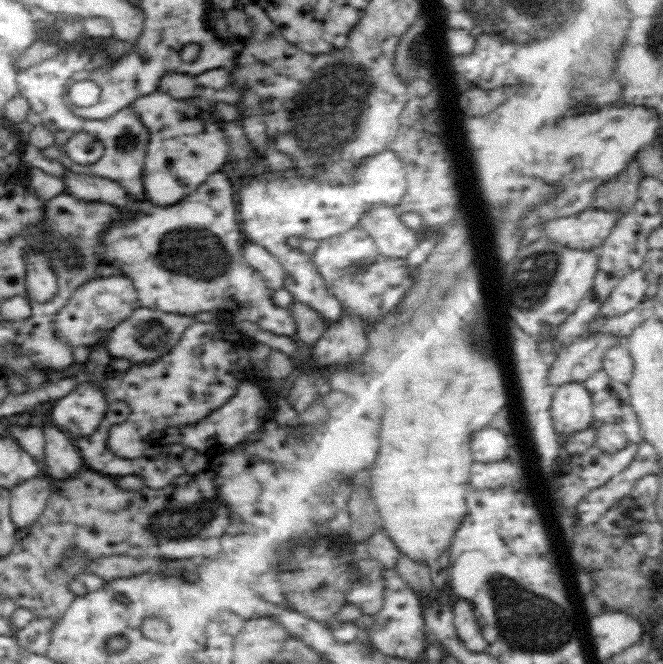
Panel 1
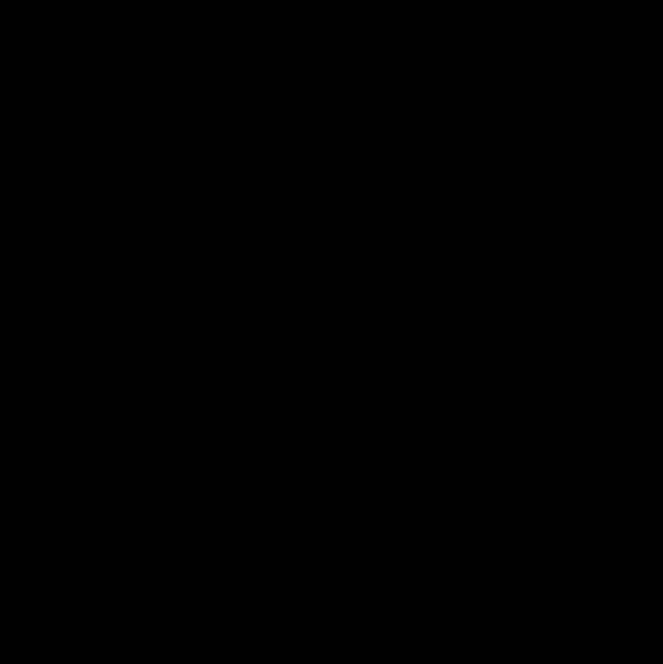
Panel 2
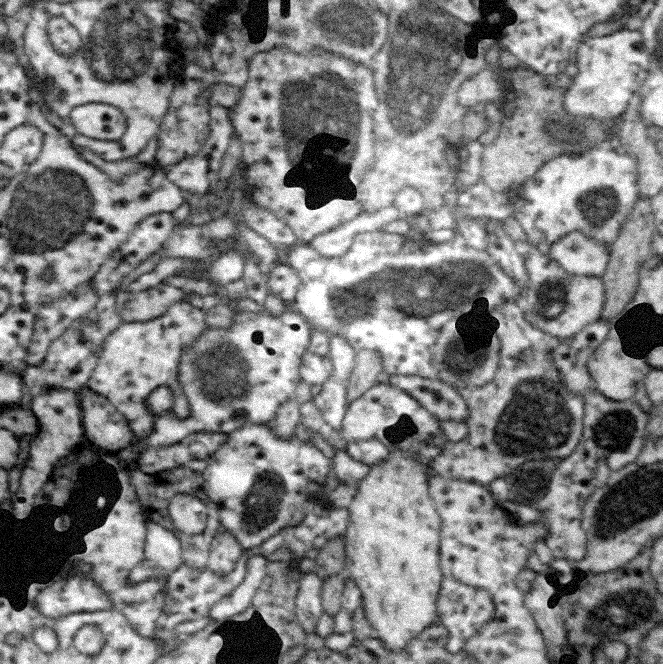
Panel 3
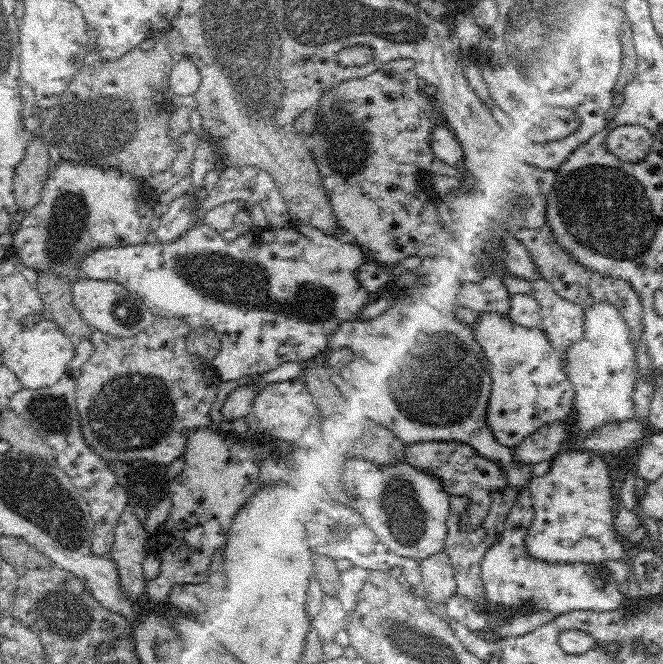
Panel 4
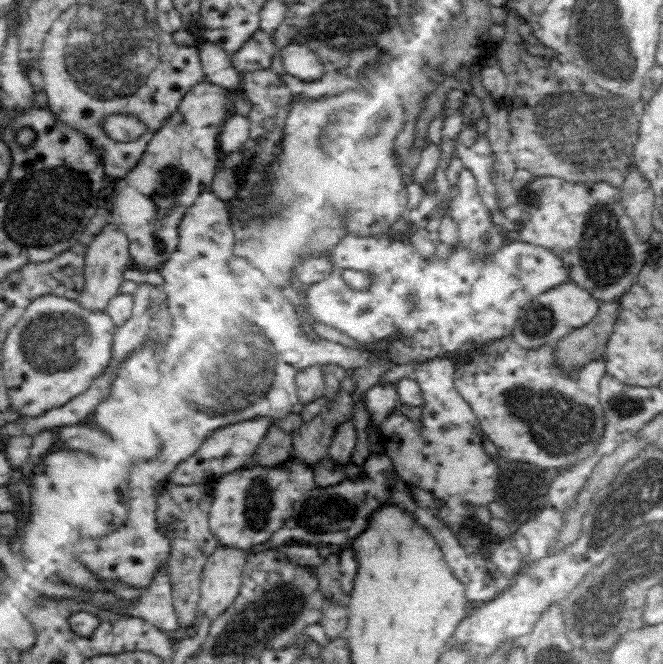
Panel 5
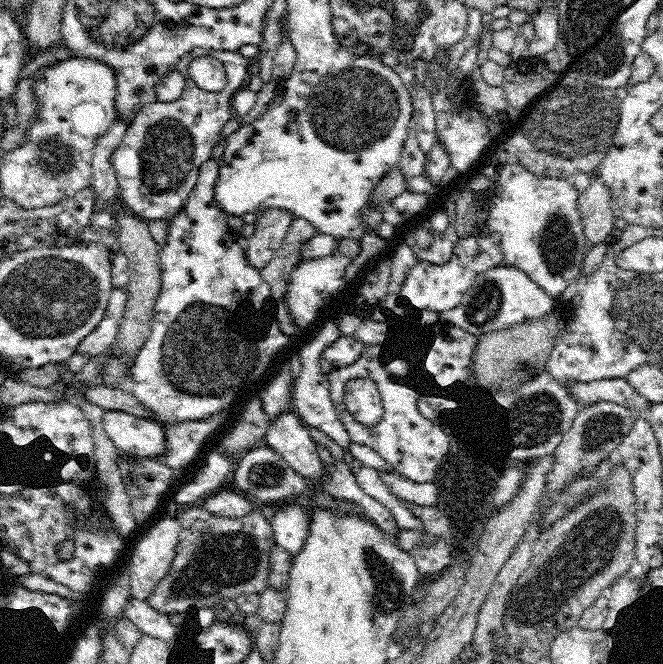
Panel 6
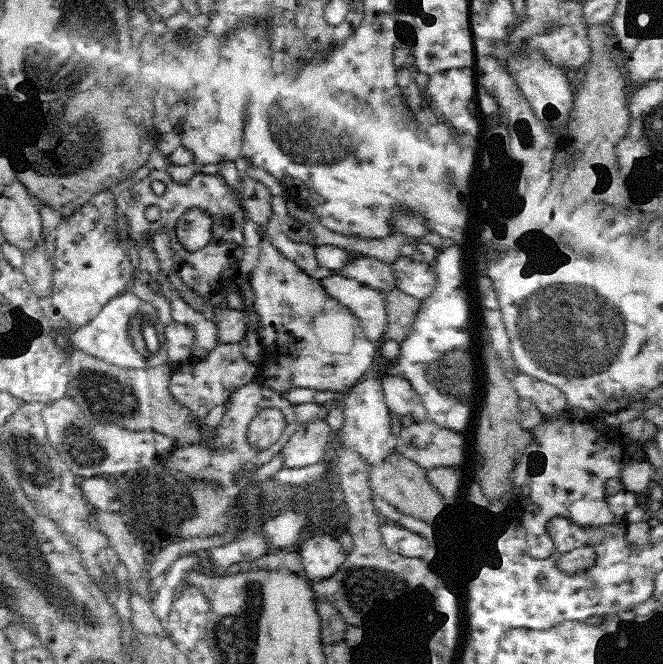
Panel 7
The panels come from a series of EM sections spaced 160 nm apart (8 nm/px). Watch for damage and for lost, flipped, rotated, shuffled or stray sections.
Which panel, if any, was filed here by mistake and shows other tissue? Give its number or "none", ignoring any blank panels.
none

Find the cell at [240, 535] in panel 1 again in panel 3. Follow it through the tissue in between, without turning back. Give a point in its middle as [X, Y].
[226, 551]

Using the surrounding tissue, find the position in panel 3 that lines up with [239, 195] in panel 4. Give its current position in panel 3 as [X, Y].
[427, 202]

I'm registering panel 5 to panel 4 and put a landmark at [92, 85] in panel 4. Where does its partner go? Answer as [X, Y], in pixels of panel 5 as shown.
[579, 85]

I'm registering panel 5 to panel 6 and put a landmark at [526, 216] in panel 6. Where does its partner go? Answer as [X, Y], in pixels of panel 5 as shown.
[567, 236]

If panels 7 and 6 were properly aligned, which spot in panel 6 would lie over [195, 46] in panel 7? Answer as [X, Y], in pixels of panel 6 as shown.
[489, 31]

